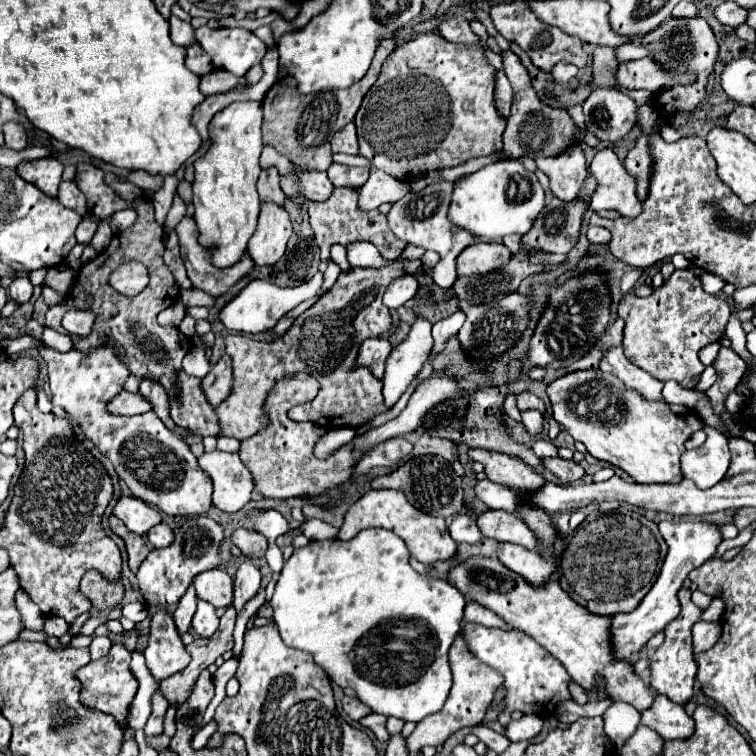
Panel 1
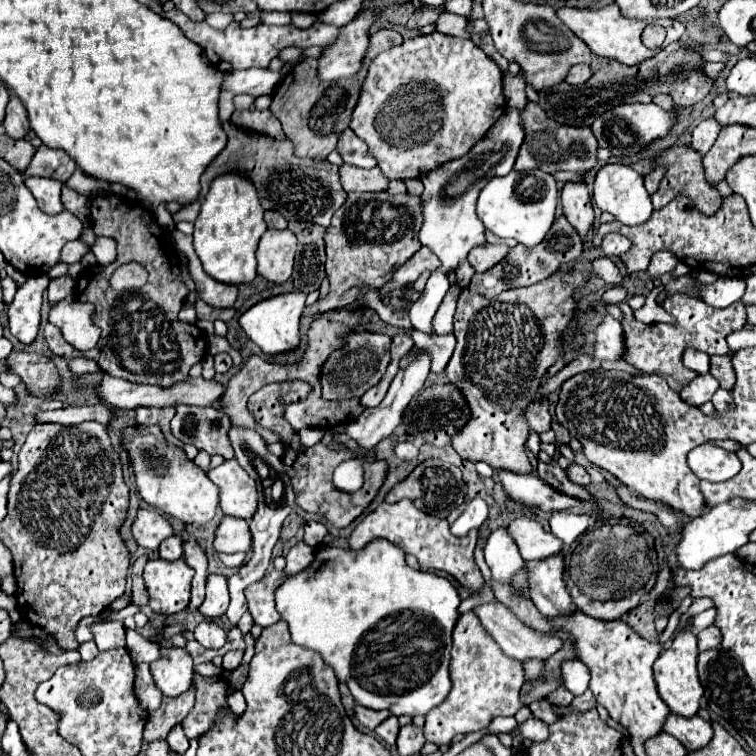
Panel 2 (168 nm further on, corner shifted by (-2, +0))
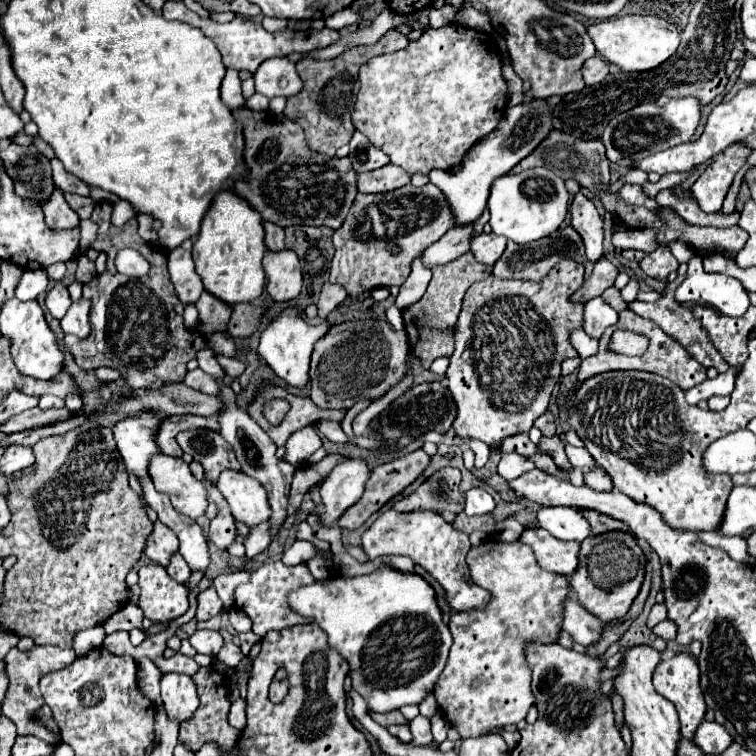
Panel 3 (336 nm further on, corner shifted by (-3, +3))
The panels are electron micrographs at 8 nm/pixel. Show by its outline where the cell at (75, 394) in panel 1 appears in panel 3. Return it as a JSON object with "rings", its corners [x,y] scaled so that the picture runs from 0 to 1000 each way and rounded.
{"rings":[[[209,598],[198,606],[196,627],[206,648],[222,653],[228,669],[235,677],[251,685],[265,685],[272,680],[275,672],[272,643],[257,632],[257,627],[251,624],[249,614],[241,606]]]}

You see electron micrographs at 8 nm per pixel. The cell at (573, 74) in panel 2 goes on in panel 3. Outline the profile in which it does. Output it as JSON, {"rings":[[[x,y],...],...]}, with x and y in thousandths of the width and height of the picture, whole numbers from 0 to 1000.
{"rings":[[[791,74],[778,77],[772,82],[772,87],[770,87],[770,101],[772,101],[772,108],[778,114],[796,108],[802,103],[802,98],[804,98],[804,85],[796,77],[791,77]]]}

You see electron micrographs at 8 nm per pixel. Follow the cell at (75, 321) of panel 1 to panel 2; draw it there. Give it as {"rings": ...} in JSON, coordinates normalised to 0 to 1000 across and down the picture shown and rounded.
{"rings":[[[99,390],[67,406],[65,425],[78,433],[86,451],[104,464],[118,464],[131,451],[131,433],[123,427],[123,406],[107,401]]]}

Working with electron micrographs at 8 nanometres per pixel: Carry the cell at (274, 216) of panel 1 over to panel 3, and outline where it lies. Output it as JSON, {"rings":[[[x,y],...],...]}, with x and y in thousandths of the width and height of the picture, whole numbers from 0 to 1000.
{"rings":[[[376,328],[368,333],[352,331],[347,341],[349,362],[354,368],[354,389],[368,397],[386,397],[397,389],[399,381],[399,360],[397,360],[397,347],[394,339],[386,328]]]}

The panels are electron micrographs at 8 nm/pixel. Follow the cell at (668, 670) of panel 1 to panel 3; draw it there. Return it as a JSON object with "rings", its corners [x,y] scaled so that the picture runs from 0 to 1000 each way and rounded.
{"rings":[[[913,862],[892,865],[881,873],[876,873],[865,886],[865,910],[870,918],[876,918],[881,926],[886,926],[894,934],[897,947],[899,947],[899,960],[902,960],[899,968],[910,979],[915,979],[915,971],[918,971],[921,960],[931,952],[931,942],[934,942],[934,931],[931,931],[931,921],[929,921],[929,913],[923,905],[923,894],[926,894],[923,876]]]}

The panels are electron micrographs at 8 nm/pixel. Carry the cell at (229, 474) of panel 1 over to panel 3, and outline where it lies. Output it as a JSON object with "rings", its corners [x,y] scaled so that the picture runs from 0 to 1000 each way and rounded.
{"rings":[[[296,622],[288,630],[288,648],[302,661],[304,675],[315,690],[325,696],[339,696],[352,690],[357,683],[357,669],[352,659],[349,643],[336,632],[328,632],[323,624],[315,622]]]}

